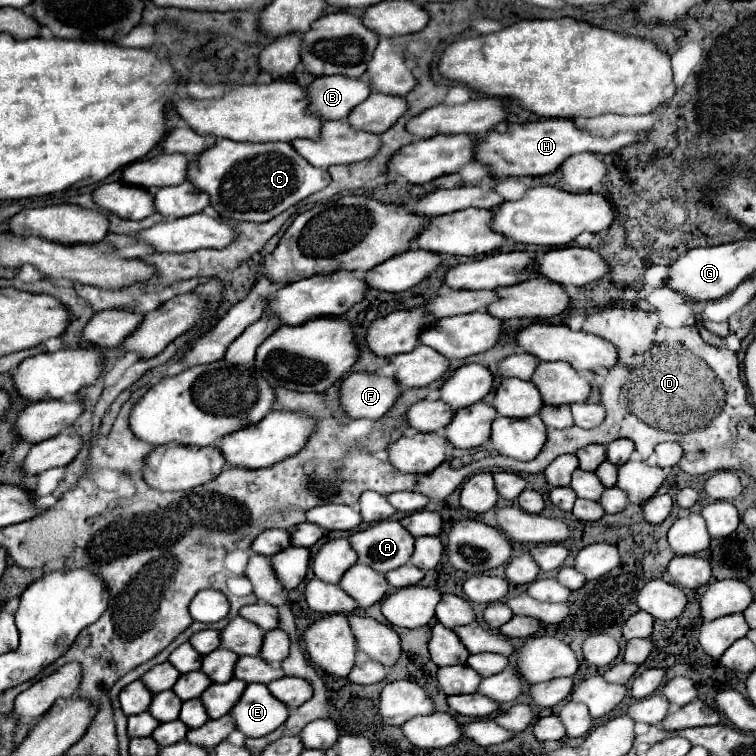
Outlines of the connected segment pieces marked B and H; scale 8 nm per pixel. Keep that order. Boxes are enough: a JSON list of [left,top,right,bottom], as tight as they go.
[[308,76,372,120],[476,118,648,178]]

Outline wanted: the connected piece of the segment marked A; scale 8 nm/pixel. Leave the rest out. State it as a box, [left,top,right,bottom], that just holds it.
[350,520,414,574]

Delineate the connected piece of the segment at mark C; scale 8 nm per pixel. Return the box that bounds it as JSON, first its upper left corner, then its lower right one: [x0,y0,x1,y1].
[188,138,330,222]

